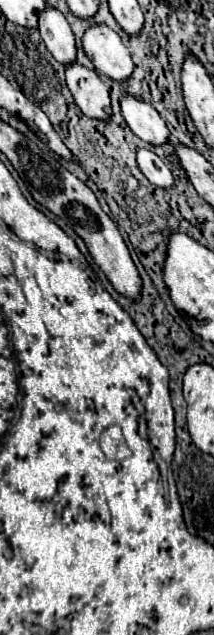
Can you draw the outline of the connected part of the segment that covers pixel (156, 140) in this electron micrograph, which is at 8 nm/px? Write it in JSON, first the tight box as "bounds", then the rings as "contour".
{"bounds":[122,95,170,145],"contour":[[[126,95],[122,101],[122,115],[128,123],[128,127],[146,143],[150,145],[164,145],[170,137],[170,131],[164,123],[164,119],[158,115],[158,111],[146,103],[138,101],[132,95]]]}

